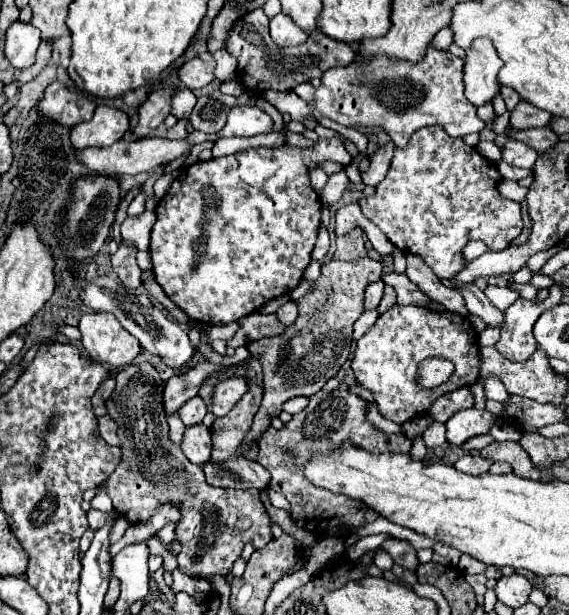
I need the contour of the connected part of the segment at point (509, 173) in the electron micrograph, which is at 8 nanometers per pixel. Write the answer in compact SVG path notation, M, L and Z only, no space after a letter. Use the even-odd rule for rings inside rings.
M500 161L500 163L498 163L498 169L500 169L502 177L504 177L504 179L510 179L510 181L520 181L522 177L528 177L528 175L532 173L532 171L522 169L522 167L512 167L512 165L508 165L506 161Z

